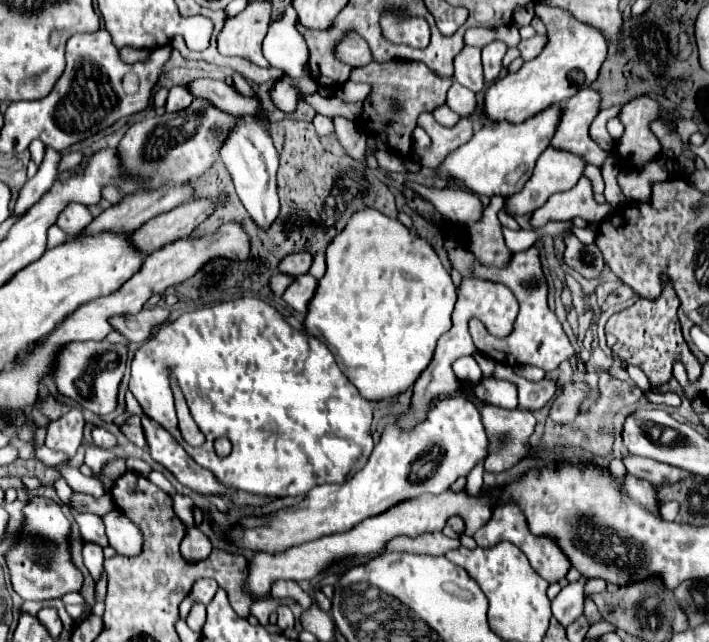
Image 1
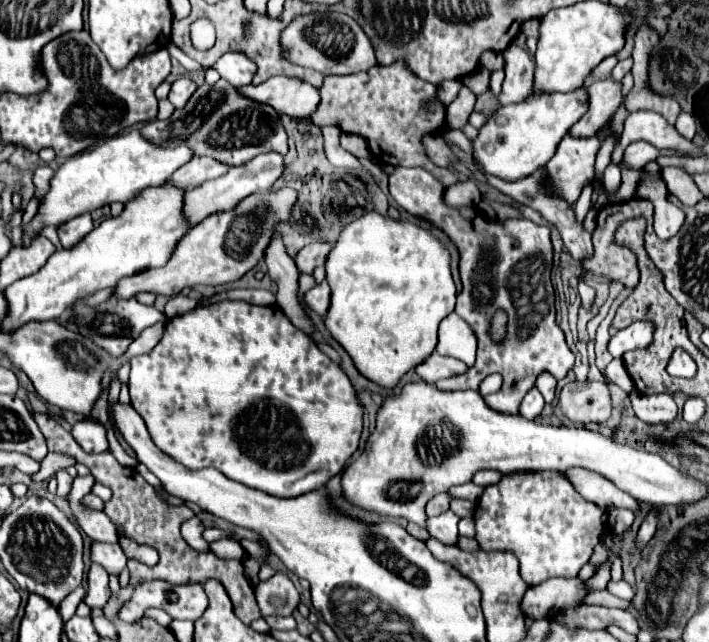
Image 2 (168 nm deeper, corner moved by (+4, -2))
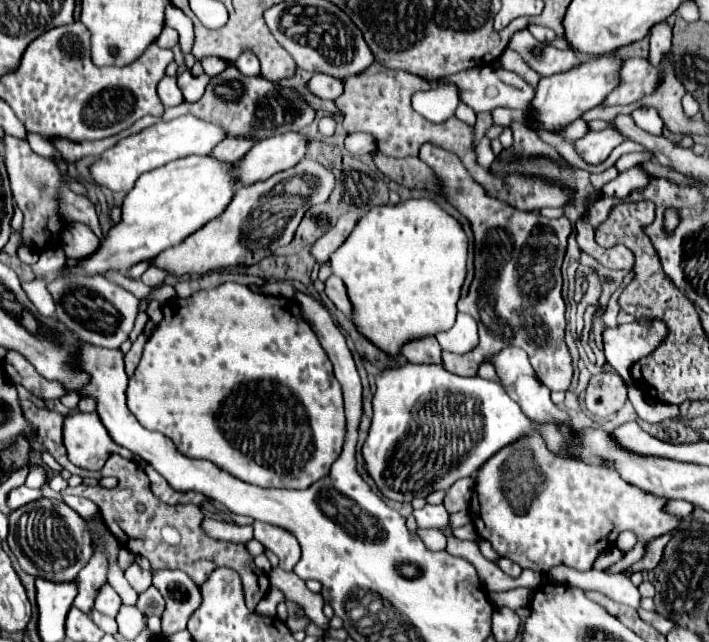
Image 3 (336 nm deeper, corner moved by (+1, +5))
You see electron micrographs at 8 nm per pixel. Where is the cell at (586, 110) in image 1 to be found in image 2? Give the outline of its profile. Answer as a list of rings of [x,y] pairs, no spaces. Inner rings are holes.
[[[612,79],[594,81],[588,85],[588,111],[576,121],[568,135],[572,137],[594,137],[596,131],[606,123],[610,115],[616,113],[618,105],[622,103],[620,83]]]

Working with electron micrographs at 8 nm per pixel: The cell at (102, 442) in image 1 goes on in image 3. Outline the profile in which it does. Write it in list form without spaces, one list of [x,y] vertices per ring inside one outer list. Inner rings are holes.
[[[95,412],[69,414],[63,422],[63,444],[69,460],[85,470],[101,470],[111,454],[133,458],[129,450],[111,442],[111,436]]]

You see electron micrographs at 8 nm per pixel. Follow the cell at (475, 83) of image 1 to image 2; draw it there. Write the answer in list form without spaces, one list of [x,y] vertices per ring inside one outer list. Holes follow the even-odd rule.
[[[462,85],[456,99],[446,107],[446,123],[452,129],[460,129],[468,121],[468,115],[472,113],[474,105],[476,105],[476,95],[466,85]]]

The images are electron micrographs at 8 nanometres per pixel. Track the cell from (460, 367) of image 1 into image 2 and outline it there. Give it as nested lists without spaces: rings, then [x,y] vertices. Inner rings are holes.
[[[434,351],[424,363],[420,363],[416,367],[416,373],[426,383],[436,383],[438,379],[456,377],[456,375],[466,373],[466,371],[468,371],[468,367],[464,365],[464,361],[454,359],[454,357],[444,357],[438,351]]]

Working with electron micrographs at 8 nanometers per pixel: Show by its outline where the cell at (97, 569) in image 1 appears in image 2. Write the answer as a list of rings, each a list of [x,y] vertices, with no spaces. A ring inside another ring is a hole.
[[[92,563],[88,571],[88,593],[84,597],[84,603],[88,607],[98,607],[102,609],[110,597],[110,587],[108,587],[108,573],[102,565]]]

